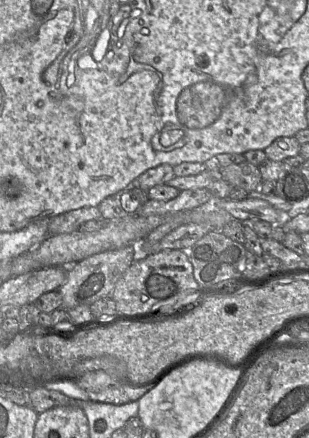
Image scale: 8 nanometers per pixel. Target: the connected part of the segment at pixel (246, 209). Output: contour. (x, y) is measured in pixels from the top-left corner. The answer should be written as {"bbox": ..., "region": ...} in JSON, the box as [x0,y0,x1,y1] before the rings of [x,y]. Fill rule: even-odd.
{"bbox":[219,198,290,224],"region":[[[247,198],[240,201],[221,199],[219,208],[240,221],[261,219],[271,224],[281,224],[290,220],[289,214],[275,209],[269,202],[258,198]]]}

